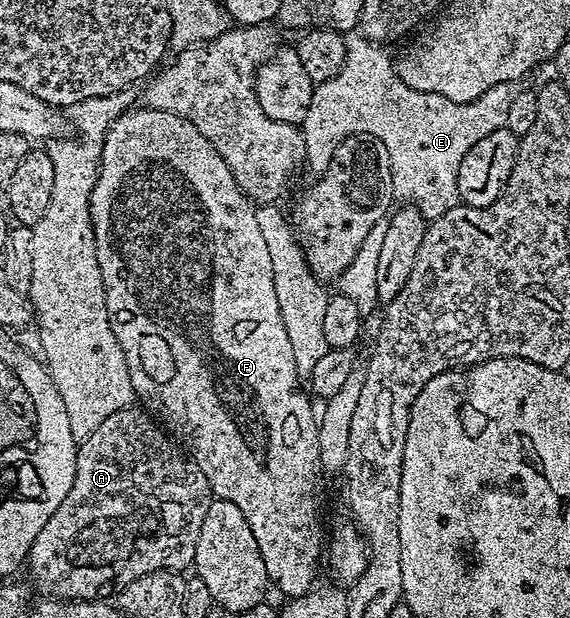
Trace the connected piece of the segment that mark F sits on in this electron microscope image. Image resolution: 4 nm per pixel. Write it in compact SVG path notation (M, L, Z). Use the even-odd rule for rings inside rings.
M142 110L124 111L110 120L101 139L103 148L100 146L97 151L99 176L91 194L91 224L97 245L97 265L101 265L101 281L113 337L117 337L121 353L125 353L125 365L129 369L129 381L133 381L136 400L186 448L190 459L201 469L201 473L205 473L212 496L237 505L237 509L245 513L245 521L249 521L249 529L253 529L253 537L257 537L261 561L265 561L265 573L274 590L276 587L281 594L287 595L283 597L305 595L316 586L315 574L319 571L319 563L321 567L321 556L325 551L323 519L319 516L319 494L323 491L325 478L319 452L319 424L317 411L311 408L312 400L305 391L303 396L299 388L301 378L294 364L281 309L278 308L273 266L268 246L254 217L255 207L243 196L237 181L233 181L229 165L221 161L217 149L213 149L213 145L197 133L192 123L168 111Z

